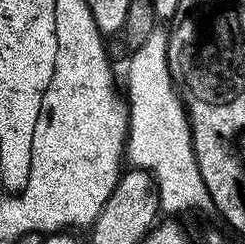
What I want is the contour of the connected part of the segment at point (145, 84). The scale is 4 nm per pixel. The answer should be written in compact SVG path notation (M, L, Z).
M167 30L152 31L148 39L137 45L128 63L124 91L128 104L126 157L132 167L149 171L155 177L161 212L172 217L174 213L193 208L200 211L212 223L210 225L221 224L221 213L209 196L209 190L202 181L201 170L198 169L187 111L169 72Z

